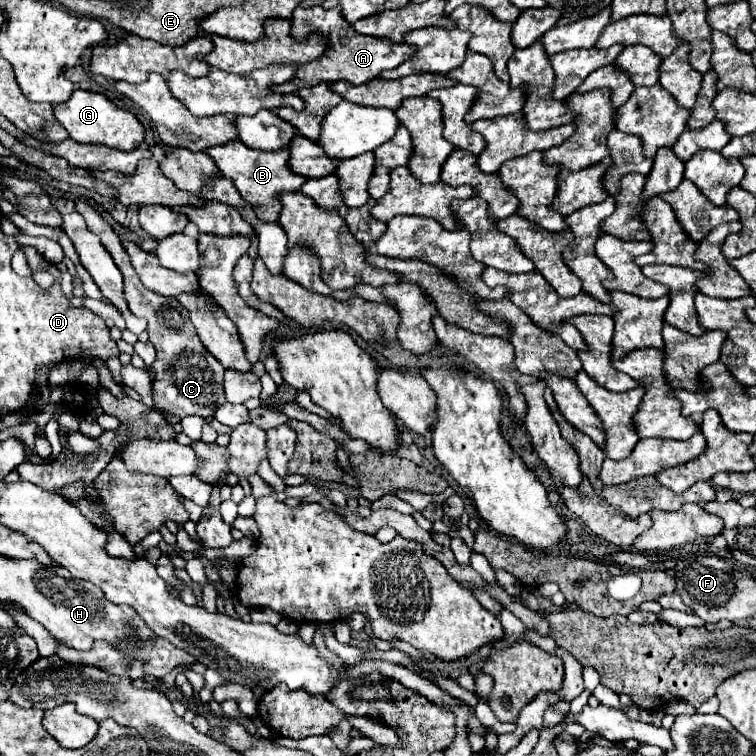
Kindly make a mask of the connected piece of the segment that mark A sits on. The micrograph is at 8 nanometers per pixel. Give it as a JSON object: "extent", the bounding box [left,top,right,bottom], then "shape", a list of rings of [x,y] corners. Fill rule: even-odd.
{"extent":[272,7,416,93],"shape":[[[298,7],[292,15],[292,35],[294,37],[306,37],[308,31],[320,31],[324,33],[328,39],[330,39],[330,49],[324,53],[324,57],[312,61],[312,63],[306,63],[306,65],[300,65],[298,67],[298,73],[292,81],[284,83],[284,85],[276,85],[272,87],[272,91],[276,93],[296,93],[304,87],[314,87],[316,83],[334,83],[334,81],[340,81],[340,79],[346,79],[354,85],[360,85],[360,83],[368,83],[372,79],[376,79],[382,71],[386,69],[394,69],[398,67],[400,63],[412,59],[412,55],[416,53],[416,47],[408,47],[404,43],[392,43],[390,39],[376,39],[372,35],[360,35],[356,31],[352,31],[352,25],[344,19],[340,7],[334,7],[334,9],[326,9],[324,7]]]}

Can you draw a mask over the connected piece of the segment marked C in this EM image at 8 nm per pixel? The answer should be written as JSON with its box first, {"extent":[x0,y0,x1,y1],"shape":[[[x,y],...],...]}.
{"extent":[76,201,226,419],"shape":[[[76,201],[76,211],[84,215],[88,229],[90,229],[92,233],[96,233],[96,235],[102,239],[102,245],[108,249],[108,253],[112,255],[114,263],[116,263],[118,269],[122,271],[122,275],[124,275],[124,299],[126,299],[130,311],[132,311],[136,317],[144,317],[144,319],[148,321],[148,329],[146,329],[146,331],[148,331],[150,341],[152,341],[152,345],[156,347],[156,353],[158,353],[158,357],[156,357],[156,361],[154,361],[154,365],[152,365],[152,367],[156,369],[156,381],[152,383],[152,401],[154,401],[154,407],[156,407],[160,413],[176,415],[176,417],[184,417],[184,415],[200,415],[200,417],[204,417],[204,419],[212,417],[216,405],[220,405],[220,403],[226,401],[226,397],[224,397],[224,387],[222,387],[224,367],[220,367],[220,363],[216,363],[216,359],[214,359],[212,355],[208,355],[208,349],[206,349],[206,347],[200,343],[200,339],[196,337],[196,331],[194,331],[194,327],[192,327],[192,323],[190,323],[190,319],[188,319],[188,311],[186,311],[176,299],[168,299],[168,297],[162,297],[160,293],[148,291],[148,289],[140,283],[136,271],[134,271],[134,267],[132,267],[130,259],[128,259],[128,253],[124,251],[124,247],[122,247],[122,243],[120,243],[120,239],[118,239],[118,235],[112,231],[112,227],[100,217],[100,213],[98,213],[90,203],[86,203],[86,201]]]}

